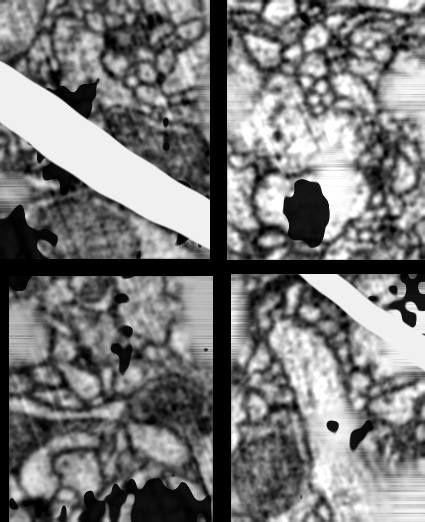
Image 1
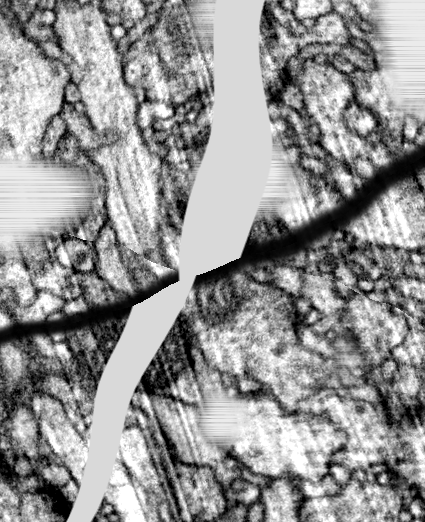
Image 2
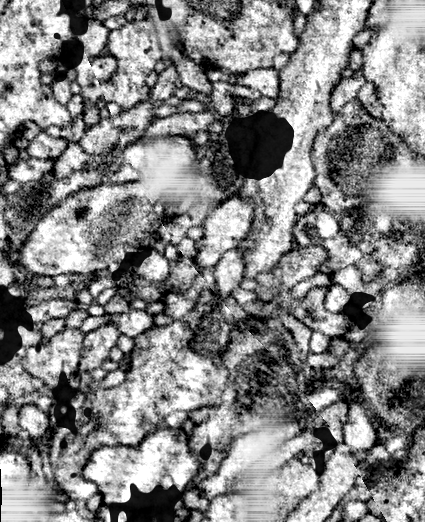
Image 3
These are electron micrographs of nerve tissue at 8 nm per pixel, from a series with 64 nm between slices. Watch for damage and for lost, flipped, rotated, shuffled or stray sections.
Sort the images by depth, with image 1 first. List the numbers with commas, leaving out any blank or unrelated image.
1, 3, 2

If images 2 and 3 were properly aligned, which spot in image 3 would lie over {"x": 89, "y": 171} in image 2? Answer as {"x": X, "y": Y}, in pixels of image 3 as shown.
{"x": 331, "y": 135}

